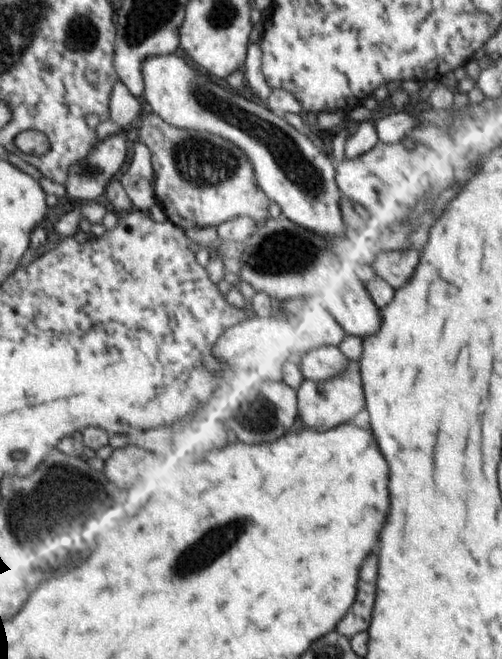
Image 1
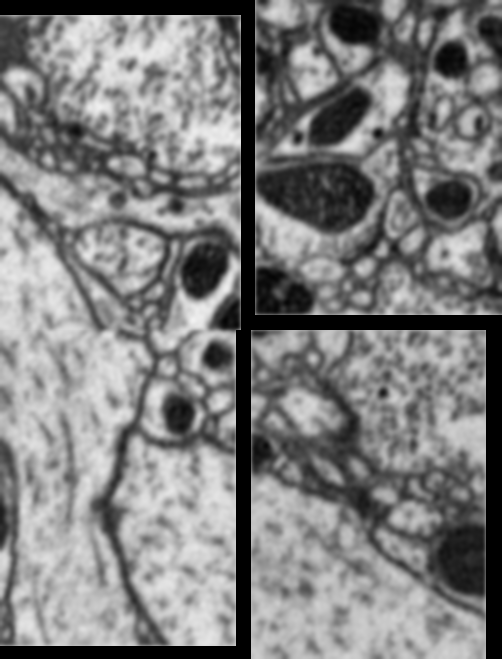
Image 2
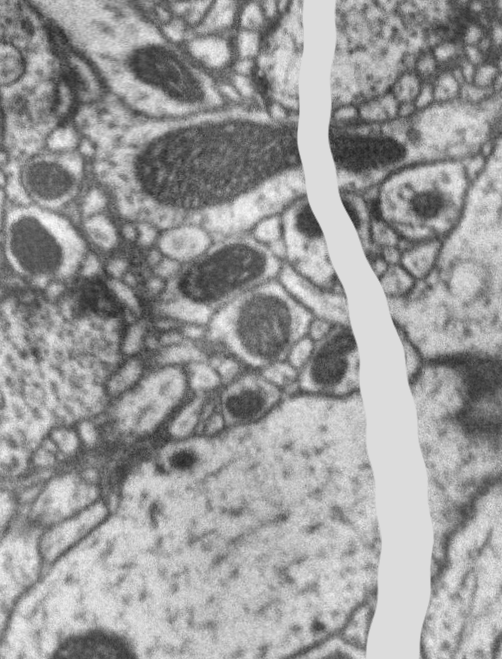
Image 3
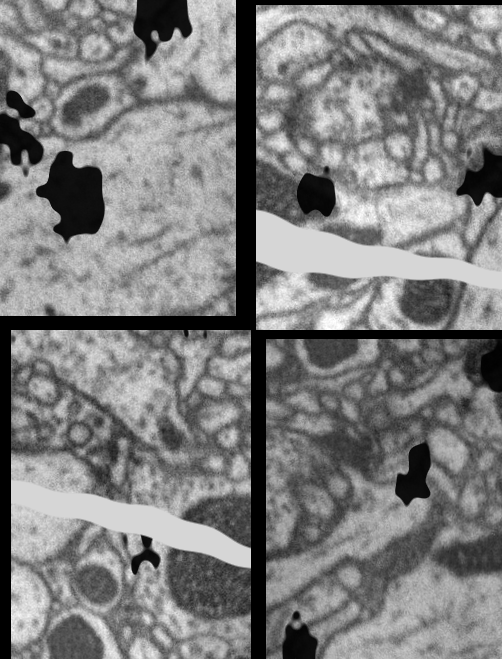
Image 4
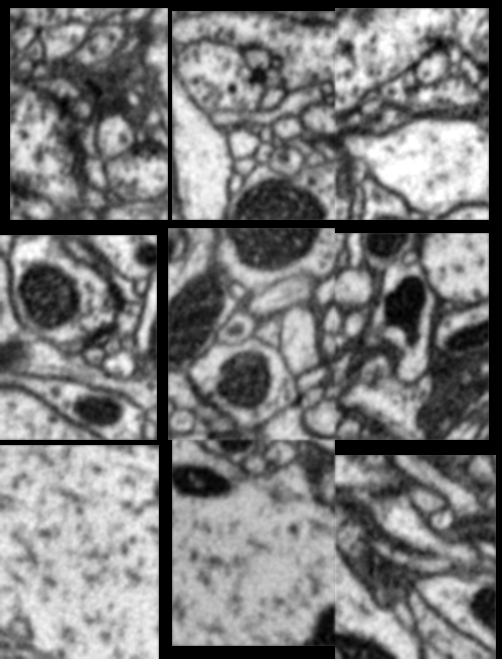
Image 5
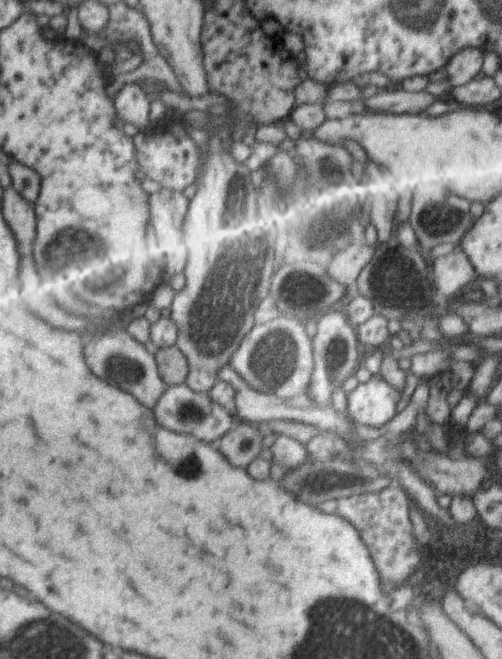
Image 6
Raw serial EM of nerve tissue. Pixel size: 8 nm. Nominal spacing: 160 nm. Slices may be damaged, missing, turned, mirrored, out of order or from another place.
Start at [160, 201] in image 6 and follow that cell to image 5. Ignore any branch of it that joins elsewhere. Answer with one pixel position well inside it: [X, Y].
[135, 243]

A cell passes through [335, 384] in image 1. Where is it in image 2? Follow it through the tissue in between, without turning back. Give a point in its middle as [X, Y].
[169, 415]

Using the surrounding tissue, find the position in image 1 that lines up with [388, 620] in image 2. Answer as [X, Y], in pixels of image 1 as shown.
[136, 588]

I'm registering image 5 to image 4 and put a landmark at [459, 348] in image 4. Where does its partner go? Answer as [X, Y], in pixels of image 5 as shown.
[300, 326]

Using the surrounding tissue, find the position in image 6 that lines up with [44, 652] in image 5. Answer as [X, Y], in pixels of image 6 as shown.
[73, 625]

